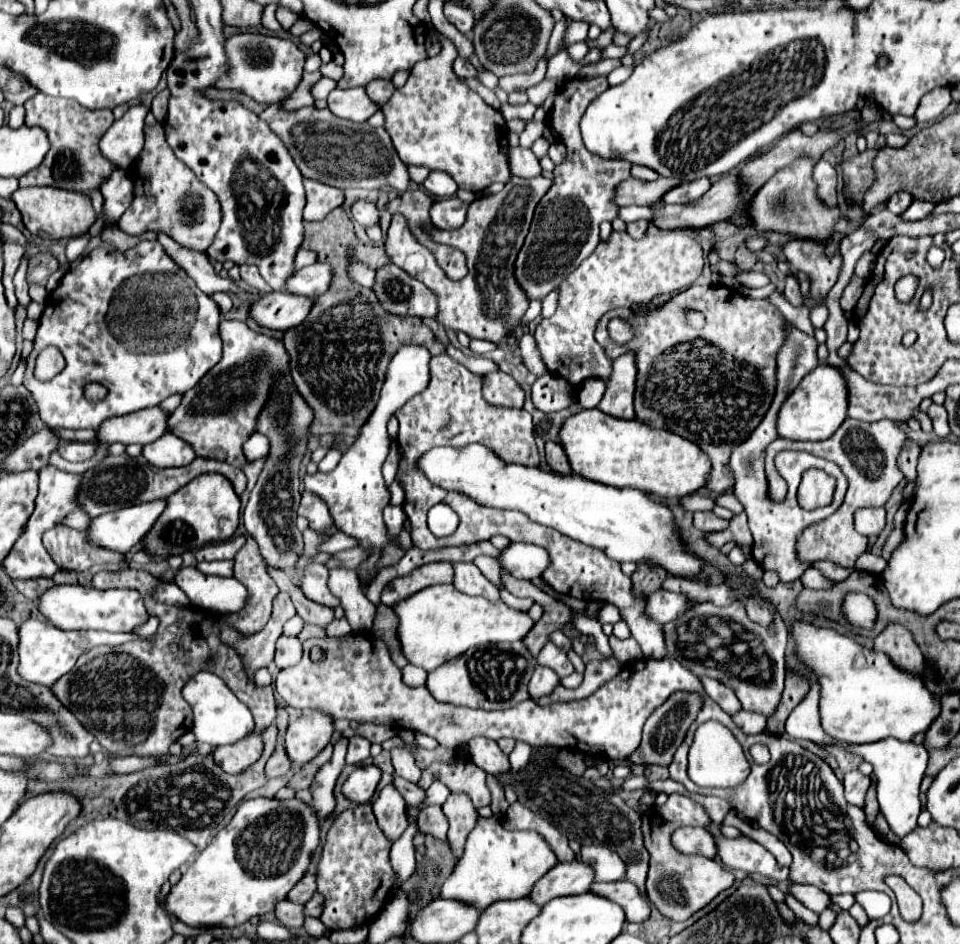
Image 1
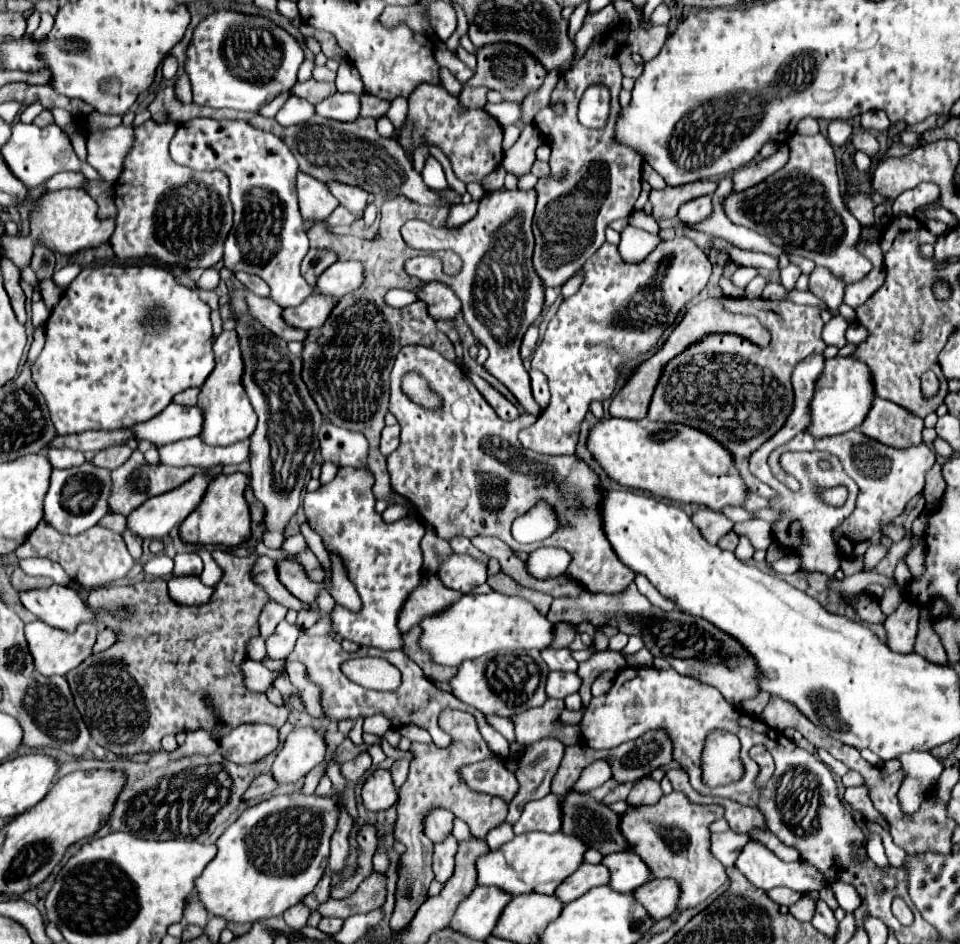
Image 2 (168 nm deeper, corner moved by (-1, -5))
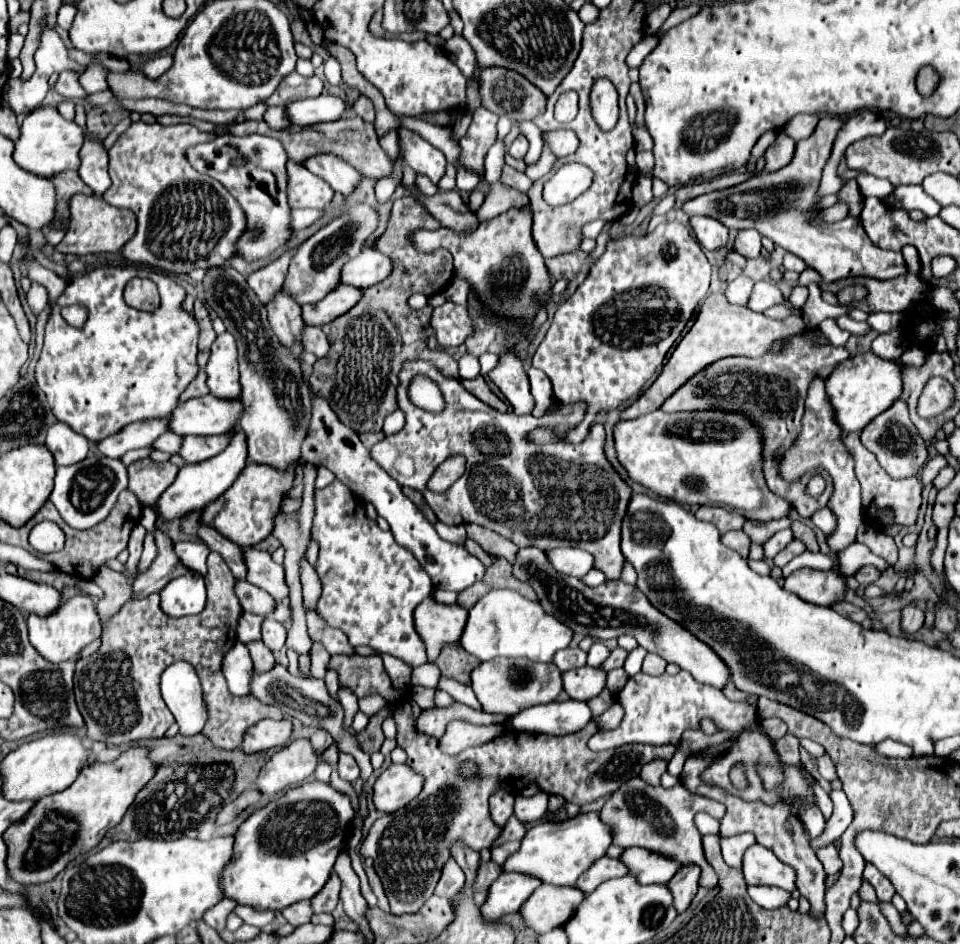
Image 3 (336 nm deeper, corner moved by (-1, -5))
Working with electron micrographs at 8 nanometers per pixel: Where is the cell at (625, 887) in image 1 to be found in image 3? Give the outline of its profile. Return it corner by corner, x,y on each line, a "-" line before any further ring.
682,866
674,876
672,880
668,880
668,890
672,892
672,906
674,910
680,914
684,912
692,898
696,896
696,890
698,890
698,876
700,876
700,870
696,866

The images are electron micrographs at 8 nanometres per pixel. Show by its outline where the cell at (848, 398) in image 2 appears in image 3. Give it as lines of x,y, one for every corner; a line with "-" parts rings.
872,352
850,356
826,378
826,396
832,404
834,420
844,434
860,432
872,418
882,414
900,396
900,368
894,360
882,360

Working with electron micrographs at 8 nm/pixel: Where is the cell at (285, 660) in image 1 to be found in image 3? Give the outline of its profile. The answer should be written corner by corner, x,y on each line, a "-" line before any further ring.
274,618
264,620
264,624
262,624
262,642
270,650
280,650
286,644
286,634
288,634
286,626
276,622

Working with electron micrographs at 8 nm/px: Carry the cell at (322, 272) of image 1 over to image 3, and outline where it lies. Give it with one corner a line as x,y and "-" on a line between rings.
364,248
356,258
344,264
340,272
340,284
354,288
368,288
378,284
392,272
392,262
372,248

